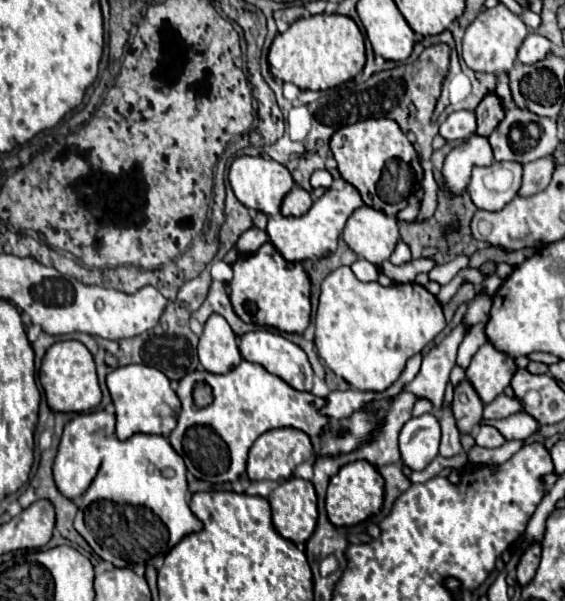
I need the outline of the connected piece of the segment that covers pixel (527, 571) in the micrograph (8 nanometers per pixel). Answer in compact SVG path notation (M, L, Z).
M540 541L530 543L528 549L522 553L522 557L520 557L518 565L516 565L516 573L518 573L518 583L520 583L520 585L526 585L526 583L534 577L536 567L538 567L538 563L540 563L540 553L542 553Z

